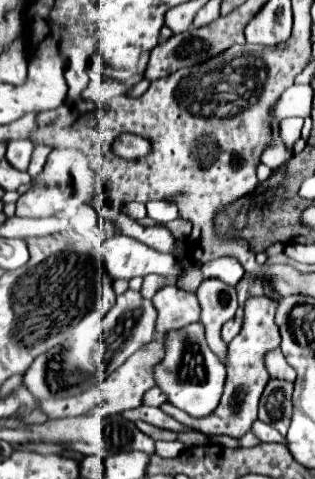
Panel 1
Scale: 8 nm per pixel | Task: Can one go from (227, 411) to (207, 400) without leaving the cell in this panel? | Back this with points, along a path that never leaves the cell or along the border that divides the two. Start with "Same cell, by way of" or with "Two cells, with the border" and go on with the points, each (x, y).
Two cells, with the border (169, 402), (193, 418), (201, 419), (207, 417), (220, 404), (227, 377), (225, 366)

